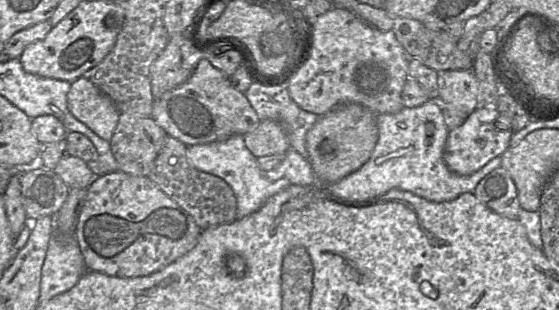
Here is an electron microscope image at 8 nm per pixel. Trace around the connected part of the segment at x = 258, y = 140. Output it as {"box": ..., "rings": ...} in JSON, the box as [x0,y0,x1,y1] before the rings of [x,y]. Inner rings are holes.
{"box":[244,120,291,158],"rings":[[[261,120],[259,125],[244,136],[245,145],[257,158],[282,154],[291,148],[285,129],[276,121]]]}

